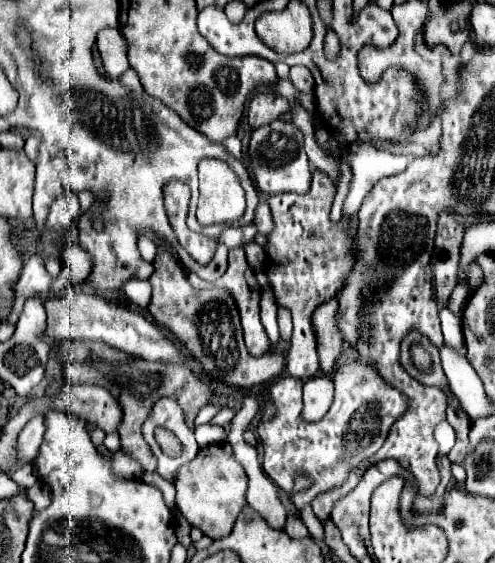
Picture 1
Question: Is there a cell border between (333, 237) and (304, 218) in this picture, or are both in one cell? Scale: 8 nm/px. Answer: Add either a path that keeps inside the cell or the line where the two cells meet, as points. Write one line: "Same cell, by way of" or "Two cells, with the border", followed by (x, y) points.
Same cell, by way of (317, 229)

